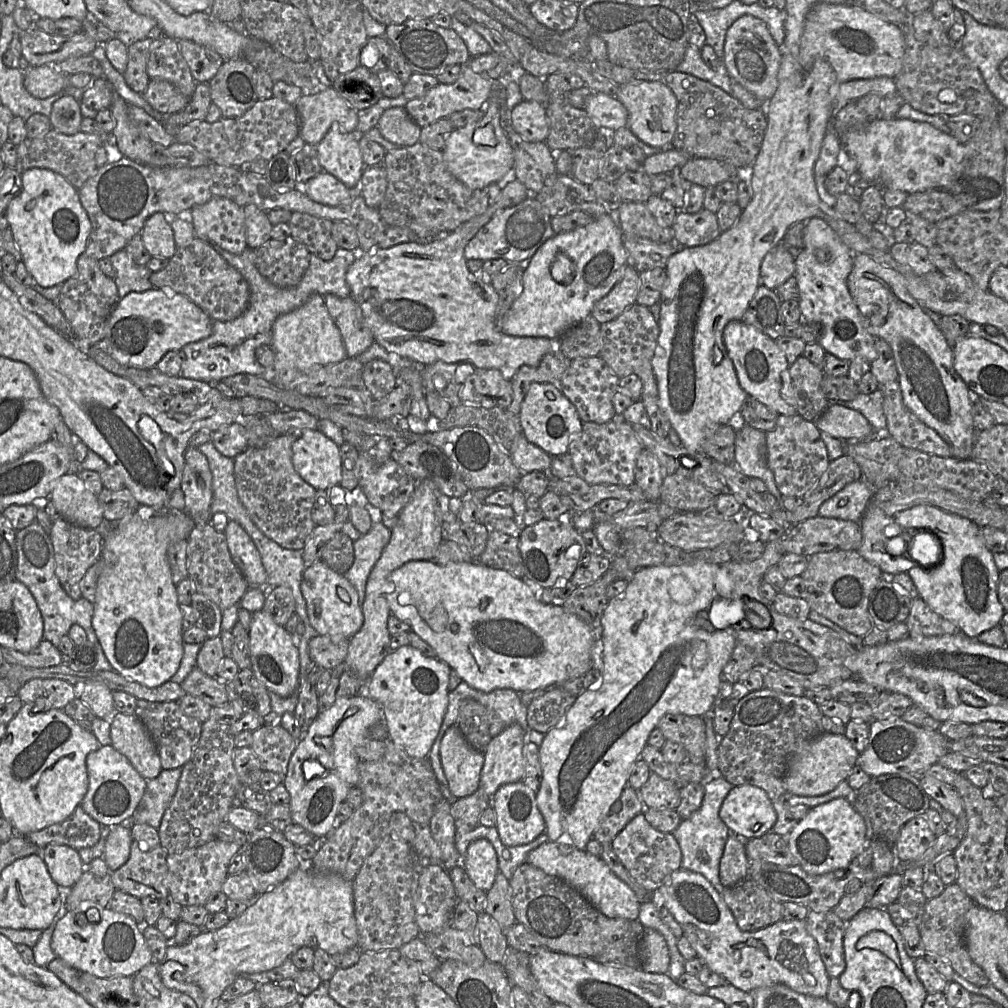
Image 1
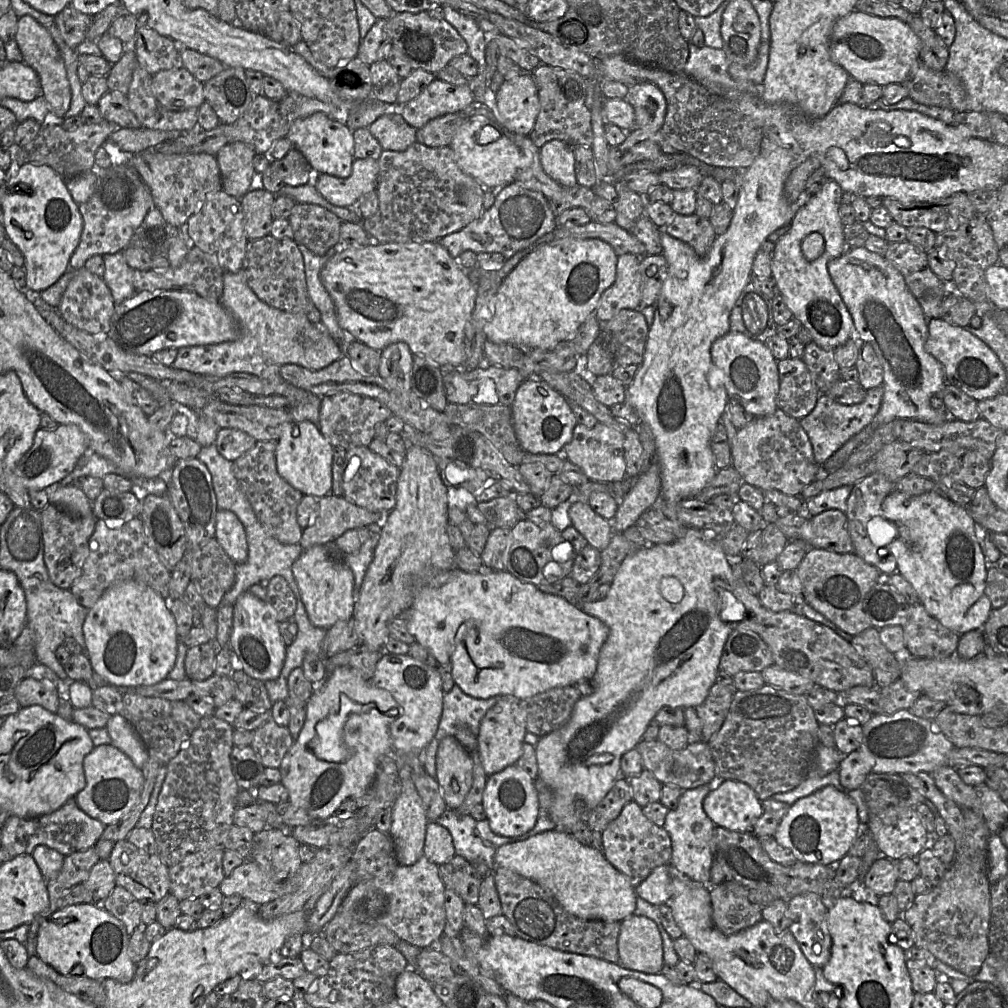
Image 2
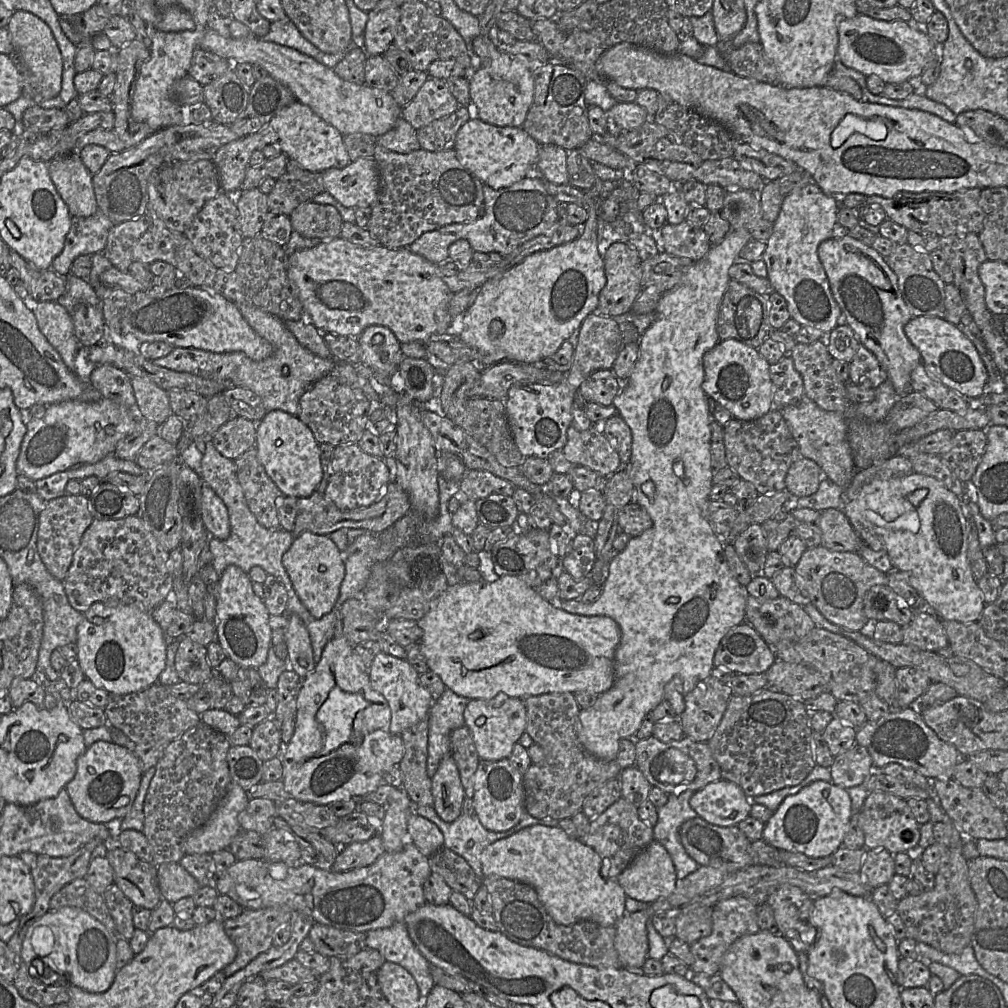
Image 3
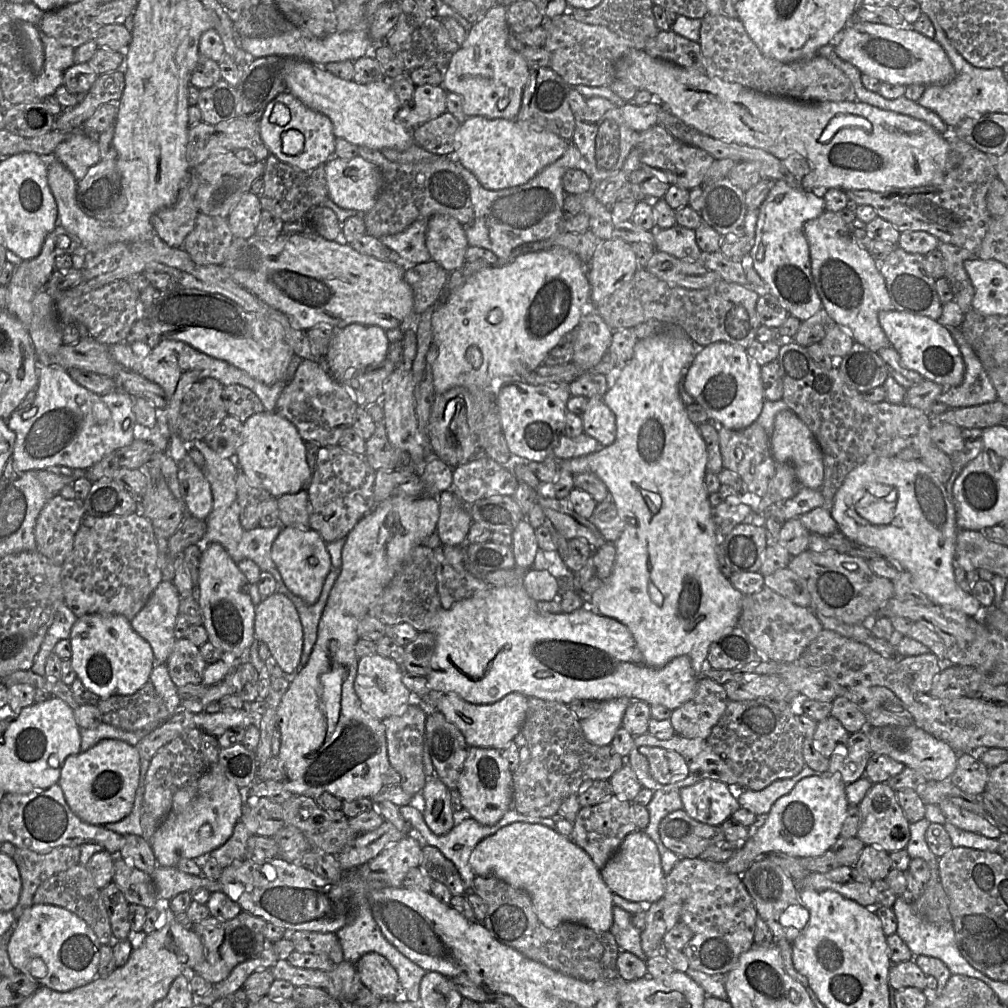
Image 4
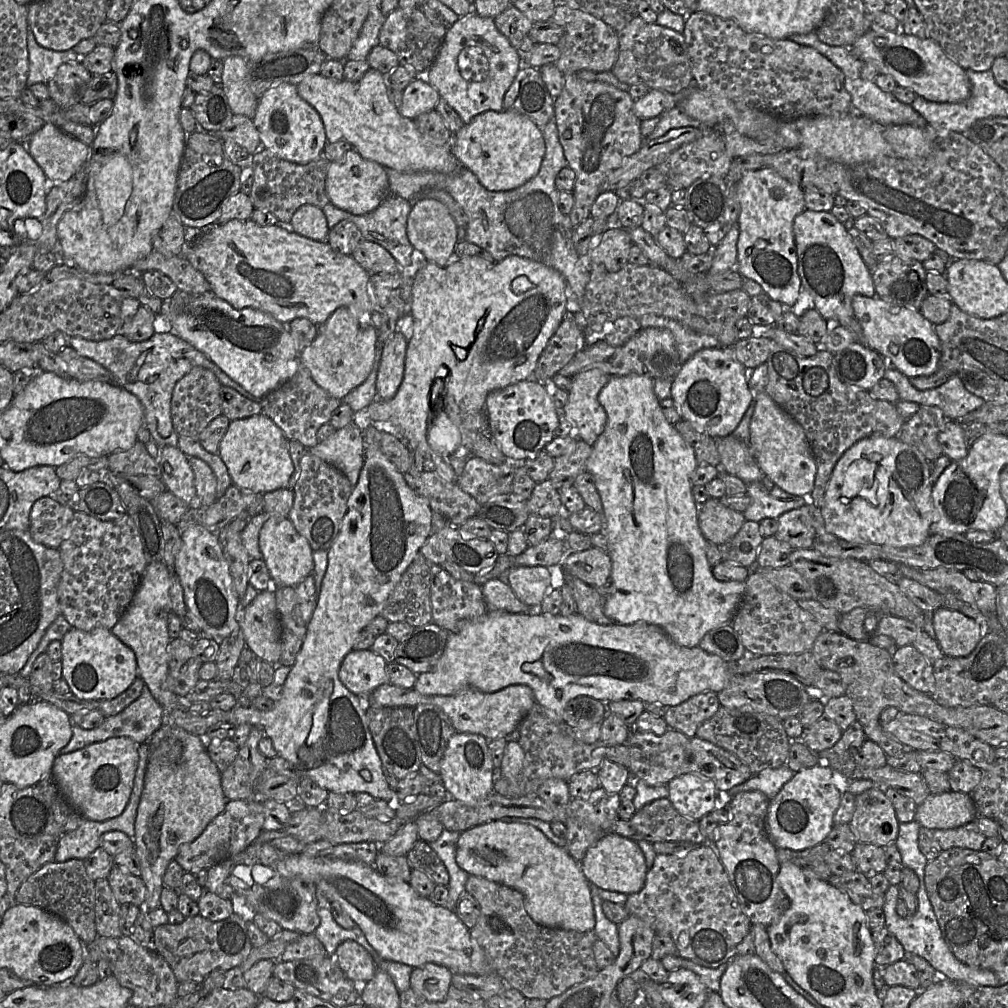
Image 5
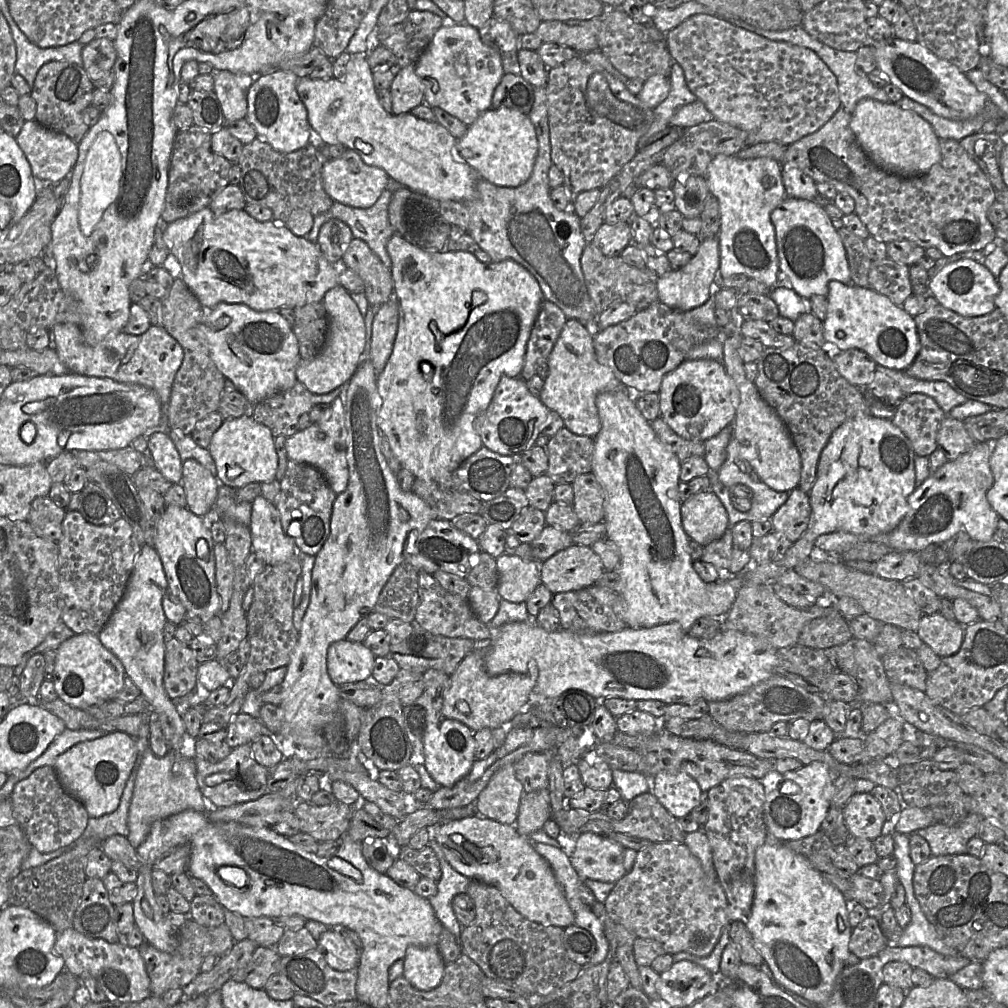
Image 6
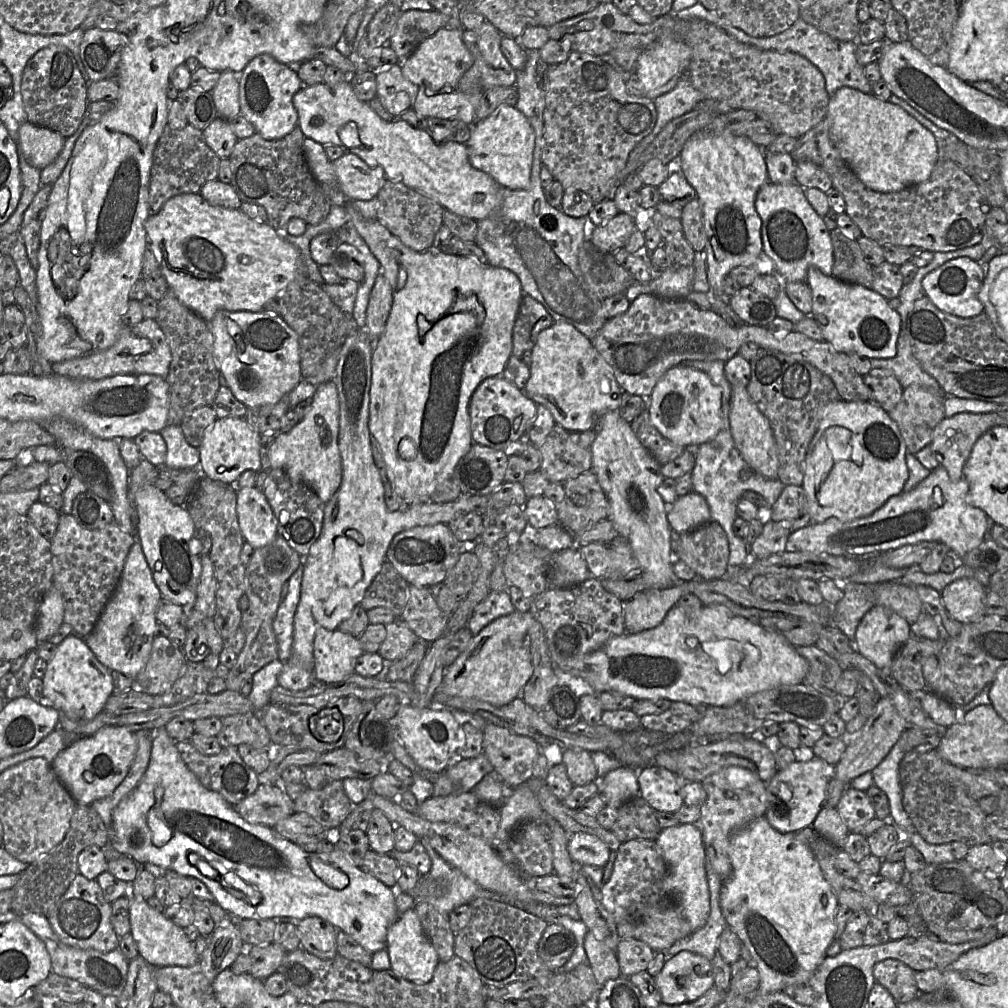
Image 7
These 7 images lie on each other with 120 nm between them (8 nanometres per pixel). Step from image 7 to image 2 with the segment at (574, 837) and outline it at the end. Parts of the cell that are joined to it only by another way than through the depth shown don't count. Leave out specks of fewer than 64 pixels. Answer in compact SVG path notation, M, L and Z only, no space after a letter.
M671 863L656 867L649 876L635 887L637 896L652 905L668 904L671 898L673 869Z

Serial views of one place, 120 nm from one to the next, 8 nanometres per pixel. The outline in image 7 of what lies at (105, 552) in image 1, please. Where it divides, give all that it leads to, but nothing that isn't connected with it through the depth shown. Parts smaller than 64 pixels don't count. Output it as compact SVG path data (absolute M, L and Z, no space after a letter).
M68 636L57 646L42 679L46 704L75 721L93 719L113 693L112 671L97 659L85 639Z

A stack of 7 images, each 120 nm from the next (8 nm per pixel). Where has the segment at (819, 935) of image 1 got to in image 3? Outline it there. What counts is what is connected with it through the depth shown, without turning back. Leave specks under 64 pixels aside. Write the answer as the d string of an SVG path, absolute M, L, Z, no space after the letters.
M784 885L773 892L766 903L773 912L779 935L784 937L795 951L807 953L817 939L817 930L812 924L813 901L802 890L791 885Z

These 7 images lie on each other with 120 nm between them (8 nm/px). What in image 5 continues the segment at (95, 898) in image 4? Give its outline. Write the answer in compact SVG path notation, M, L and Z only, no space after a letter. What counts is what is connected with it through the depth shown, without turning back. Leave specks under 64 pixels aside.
M83 860L45 864L20 885L15 902L40 908L61 918L84 944L99 937L95 926L95 881L89 878Z

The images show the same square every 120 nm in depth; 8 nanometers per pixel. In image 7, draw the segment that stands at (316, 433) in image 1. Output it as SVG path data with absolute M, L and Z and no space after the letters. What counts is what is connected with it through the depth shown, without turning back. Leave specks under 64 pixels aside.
M226 417L217 419L207 430L201 445L199 470L212 480L225 484L237 484L240 474L246 470L256 473L262 470L260 449L261 434L256 432L241 417Z

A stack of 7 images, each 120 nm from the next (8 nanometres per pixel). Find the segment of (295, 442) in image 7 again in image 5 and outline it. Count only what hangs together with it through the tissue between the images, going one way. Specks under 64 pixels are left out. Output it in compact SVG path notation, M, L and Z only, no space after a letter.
M353 423L336 429L327 439L307 449L340 470L355 485L363 465L363 438Z

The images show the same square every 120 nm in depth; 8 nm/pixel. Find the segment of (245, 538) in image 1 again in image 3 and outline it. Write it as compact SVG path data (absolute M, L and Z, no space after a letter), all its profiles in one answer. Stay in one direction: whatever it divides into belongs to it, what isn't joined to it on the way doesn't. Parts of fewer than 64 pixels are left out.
M203 481L201 516L210 536L220 540L230 535L230 520L226 505L217 493Z

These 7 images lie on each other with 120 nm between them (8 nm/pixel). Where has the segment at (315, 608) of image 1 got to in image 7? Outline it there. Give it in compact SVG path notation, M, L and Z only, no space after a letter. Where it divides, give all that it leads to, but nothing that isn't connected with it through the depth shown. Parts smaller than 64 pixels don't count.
M237 488L236 510L243 538L254 549L270 544L278 536L276 518L261 490Z

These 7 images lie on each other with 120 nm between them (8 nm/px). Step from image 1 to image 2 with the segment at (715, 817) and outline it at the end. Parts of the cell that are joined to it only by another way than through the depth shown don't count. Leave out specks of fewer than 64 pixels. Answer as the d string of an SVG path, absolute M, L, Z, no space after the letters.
M718 779L694 789L683 790L677 808L675 810L669 810L663 826L671 838L671 868L674 872L710 886L710 869L713 863L710 841L716 825L703 810L703 801L716 783L719 783Z

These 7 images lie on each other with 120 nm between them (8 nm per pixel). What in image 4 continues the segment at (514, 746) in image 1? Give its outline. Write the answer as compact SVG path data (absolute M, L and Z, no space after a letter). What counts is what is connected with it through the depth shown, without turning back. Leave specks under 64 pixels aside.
M431 690L420 698L420 702L429 710L441 712L449 722L456 725L470 747L499 751L505 749L521 732L528 708L528 698L518 692L509 693L492 704L473 704L455 694Z

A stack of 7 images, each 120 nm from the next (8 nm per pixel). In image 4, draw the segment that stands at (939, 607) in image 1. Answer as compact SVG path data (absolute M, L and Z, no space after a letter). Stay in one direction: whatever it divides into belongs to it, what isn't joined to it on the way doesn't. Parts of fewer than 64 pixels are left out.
M884 457L869 460L850 471L835 494L830 509L838 531L847 539L877 550L887 560L896 561L911 575L915 587L934 605L959 610L970 617L979 617L983 608L955 579L955 552L959 528L956 507L951 494L936 474L920 460Z

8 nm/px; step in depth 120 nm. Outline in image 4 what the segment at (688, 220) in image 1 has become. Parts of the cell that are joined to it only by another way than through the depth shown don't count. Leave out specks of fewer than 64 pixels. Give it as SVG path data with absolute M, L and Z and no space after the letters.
M680 225L670 228L654 227L655 248L685 261L698 261L701 249L696 242L695 230Z

